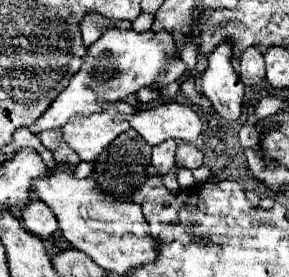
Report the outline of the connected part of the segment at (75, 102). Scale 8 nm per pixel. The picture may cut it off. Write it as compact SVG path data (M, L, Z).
M108 29L94 45L88 47L88 55L80 71L72 77L70 85L56 97L56 101L28 129L34 135L38 135L46 129L64 127L72 115L92 115L92 113L102 111L100 101L120 101L136 93L140 87L150 87L158 81L168 83L168 81L180 79L186 71L186 65L182 61L168 59L172 53L174 53L172 37L166 31L136 33L134 29L130 31Z

